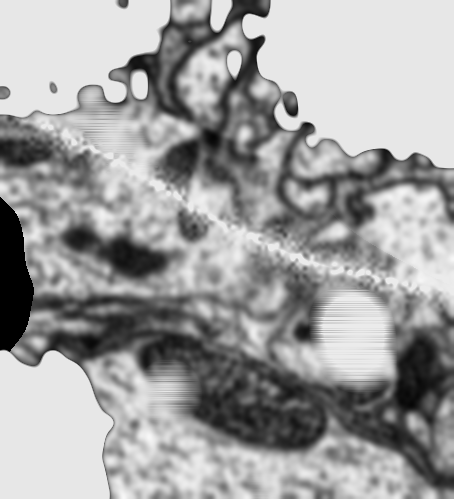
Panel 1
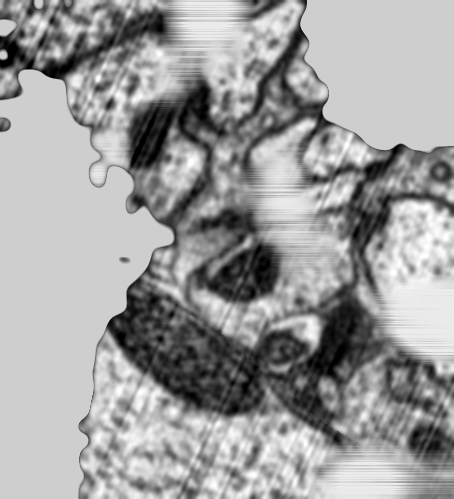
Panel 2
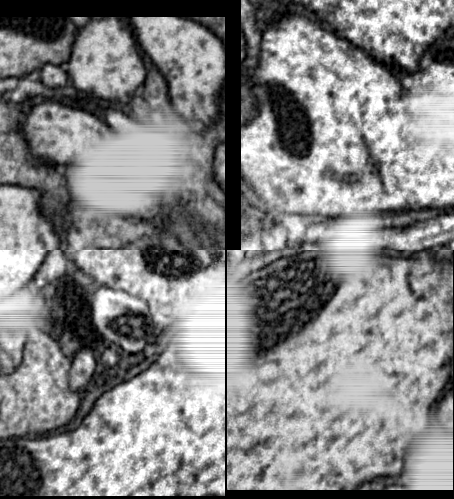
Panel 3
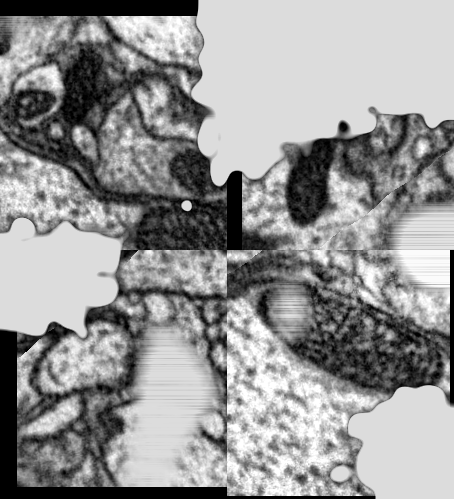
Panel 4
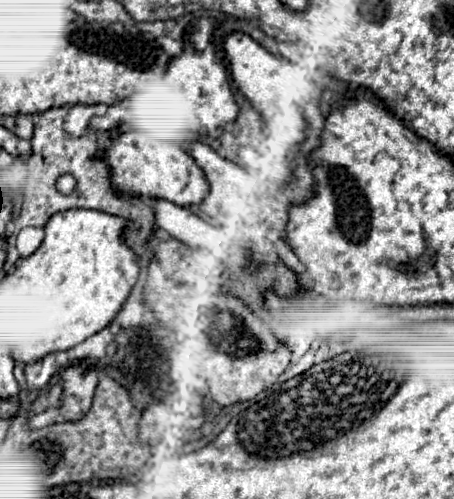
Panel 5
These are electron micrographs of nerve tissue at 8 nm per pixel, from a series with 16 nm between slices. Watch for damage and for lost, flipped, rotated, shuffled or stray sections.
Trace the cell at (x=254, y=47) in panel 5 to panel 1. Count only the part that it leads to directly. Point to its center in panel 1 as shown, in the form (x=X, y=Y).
(x=212, y=67)

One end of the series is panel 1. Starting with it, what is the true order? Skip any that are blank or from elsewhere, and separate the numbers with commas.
1, 4, 5, 3, 2

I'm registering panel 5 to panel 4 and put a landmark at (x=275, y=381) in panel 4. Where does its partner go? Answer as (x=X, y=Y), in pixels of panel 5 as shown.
(x=402, y=440)

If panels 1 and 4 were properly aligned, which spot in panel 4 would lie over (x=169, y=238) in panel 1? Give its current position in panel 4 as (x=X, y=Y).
(x=280, y=223)

